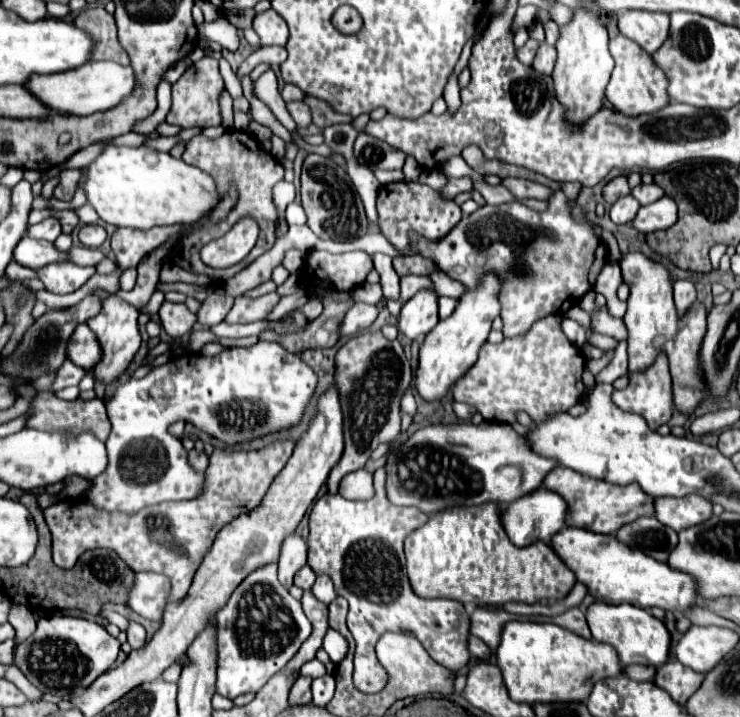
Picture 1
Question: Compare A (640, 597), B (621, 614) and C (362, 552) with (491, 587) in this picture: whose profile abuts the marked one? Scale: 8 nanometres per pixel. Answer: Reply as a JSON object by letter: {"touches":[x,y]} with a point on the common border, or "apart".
{"A":{"touches":[563,562]},"B":"apart","C":{"touches":[409,577]}}

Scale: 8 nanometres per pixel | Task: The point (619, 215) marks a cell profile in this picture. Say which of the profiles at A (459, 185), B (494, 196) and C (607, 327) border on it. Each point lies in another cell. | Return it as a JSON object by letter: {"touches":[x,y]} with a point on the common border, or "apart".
{"A":"apart","B":"apart","C":"apart"}

